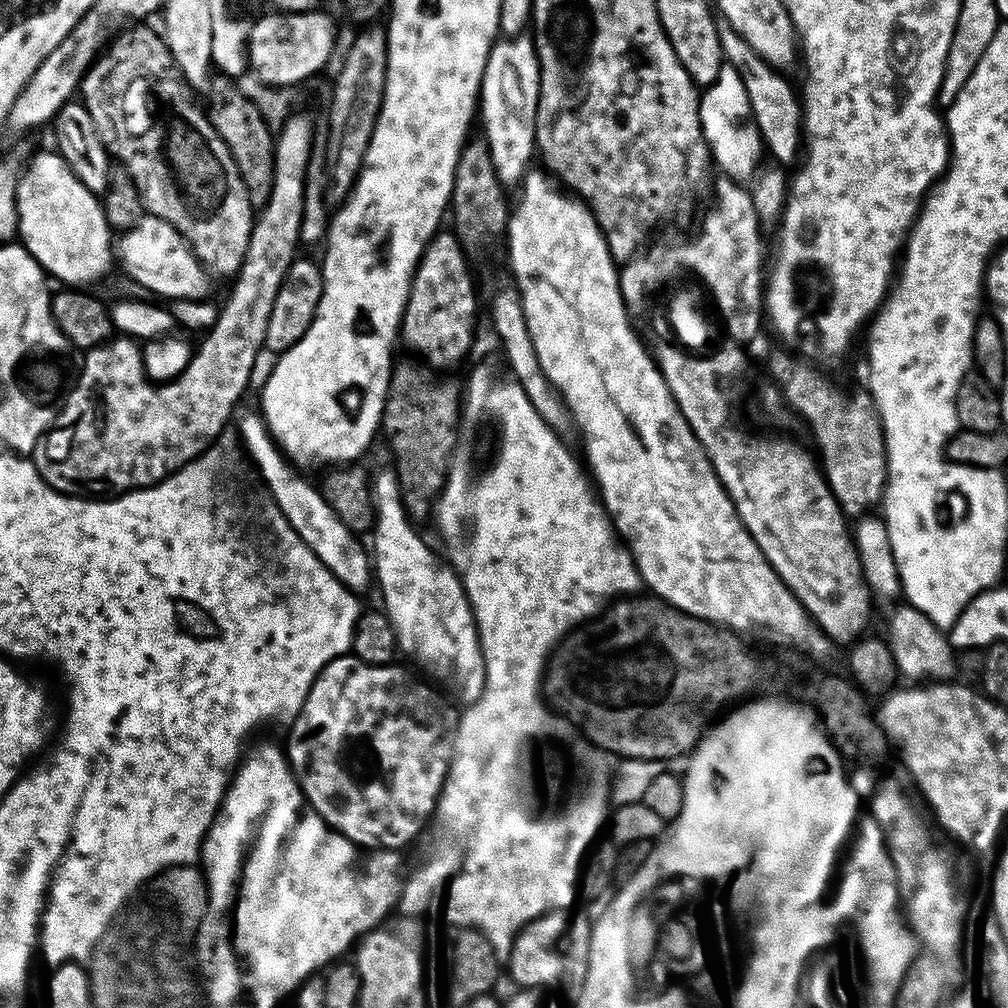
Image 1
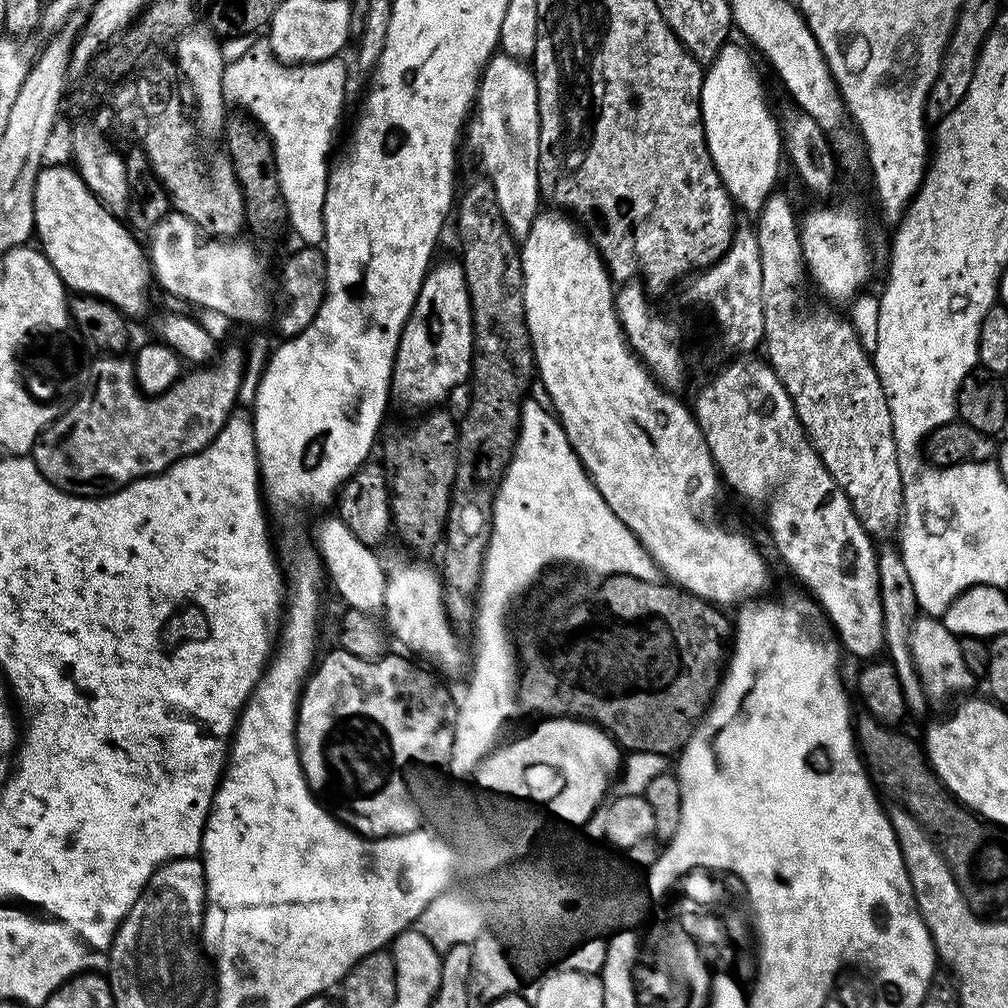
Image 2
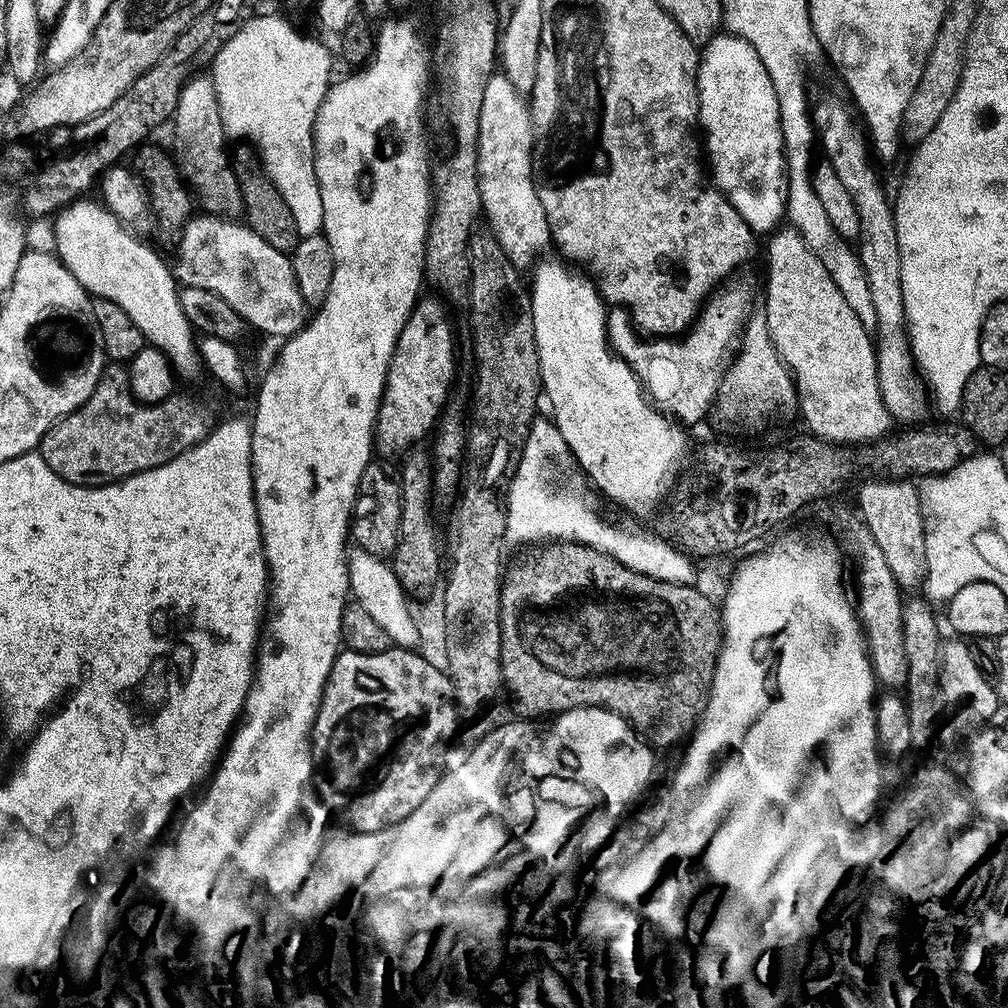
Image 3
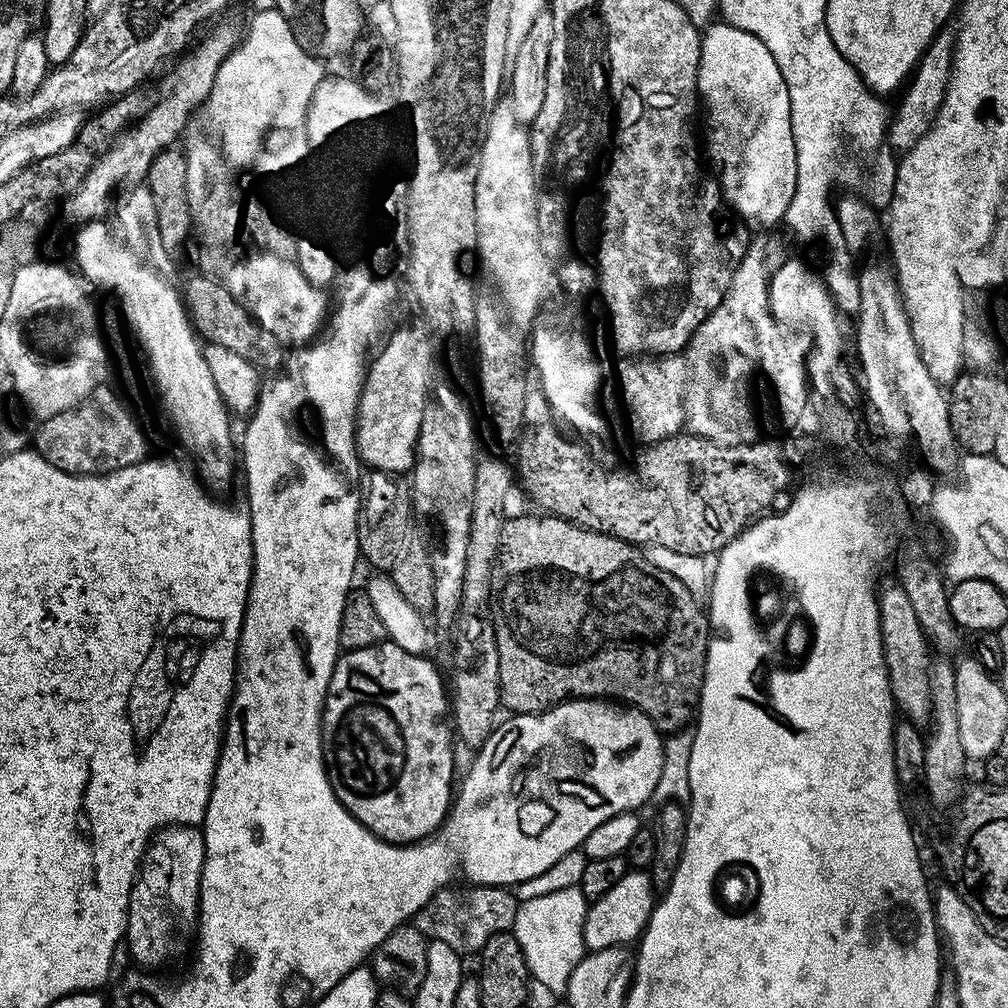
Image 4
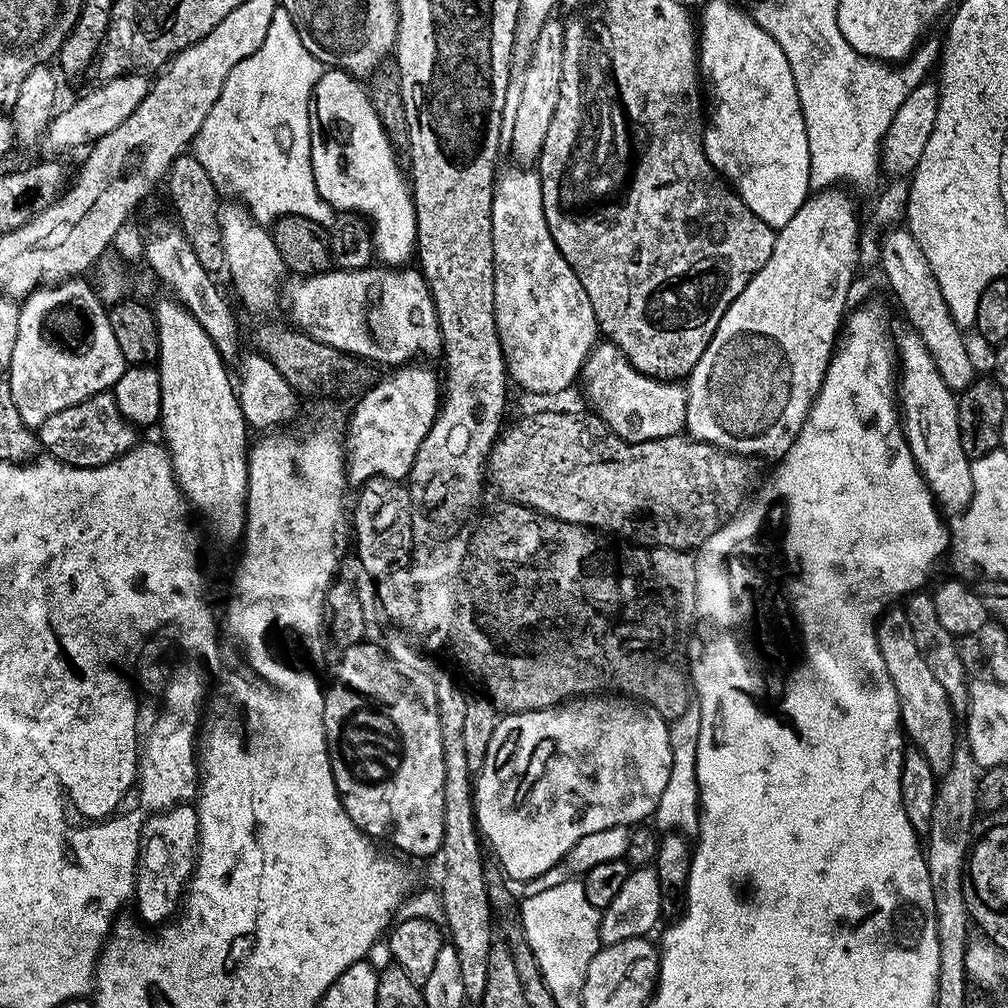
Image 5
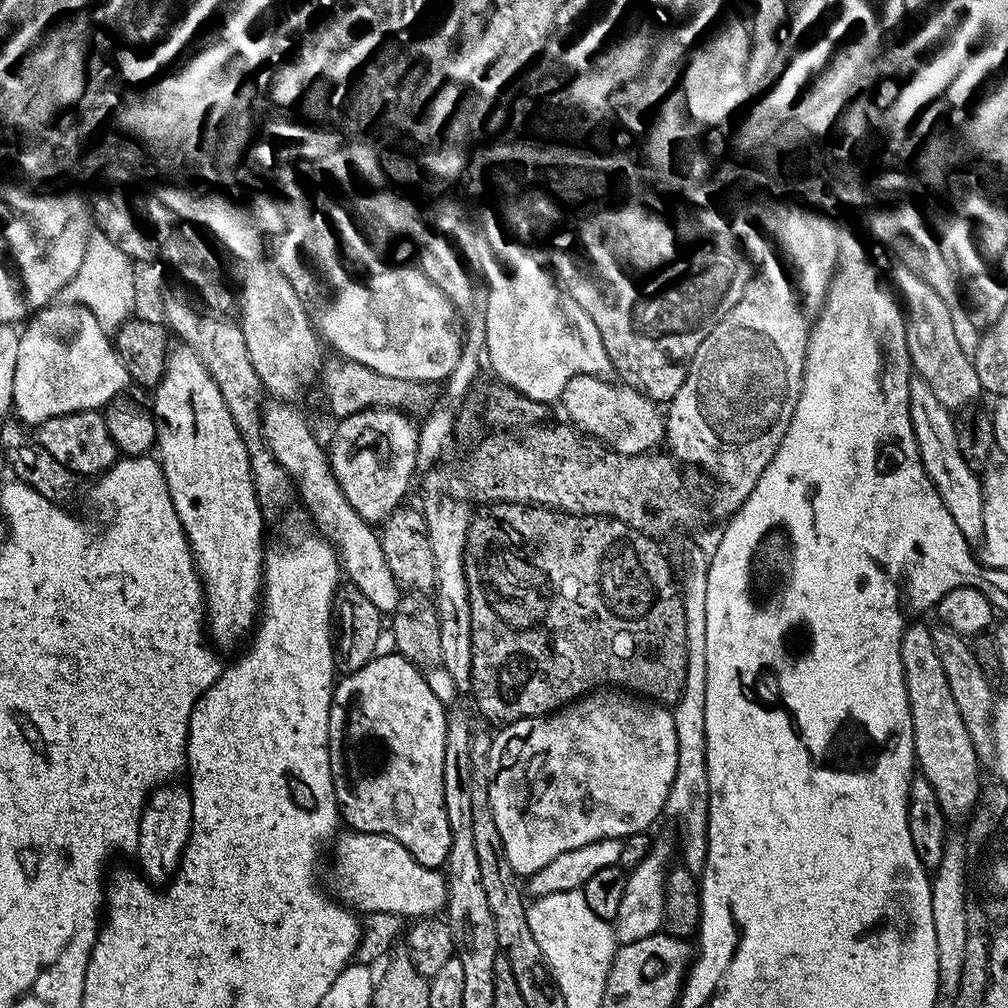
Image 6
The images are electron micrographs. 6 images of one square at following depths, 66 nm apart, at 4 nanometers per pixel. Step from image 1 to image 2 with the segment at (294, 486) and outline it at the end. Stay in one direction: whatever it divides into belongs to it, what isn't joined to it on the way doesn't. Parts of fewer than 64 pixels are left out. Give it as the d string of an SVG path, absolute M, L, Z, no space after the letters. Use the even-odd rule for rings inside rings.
M334 517L321 522L319 542L323 545L322 554L331 574L335 576L337 589L335 593L346 602L348 608L377 613L383 609L386 601L386 568L380 562L373 547L360 542L355 534L339 519Z

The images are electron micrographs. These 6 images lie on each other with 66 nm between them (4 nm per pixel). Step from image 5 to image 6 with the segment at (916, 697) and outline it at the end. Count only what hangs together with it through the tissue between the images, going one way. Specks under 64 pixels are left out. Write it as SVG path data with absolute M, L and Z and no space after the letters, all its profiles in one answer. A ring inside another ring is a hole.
M909 623L905 627L900 643L900 657L912 715L912 733L919 775L925 776L930 786L934 786L934 794L938 794L940 809L945 817L967 817L975 809L980 798L982 760L976 755L975 742L967 732L959 706L954 702L950 686L947 685L946 673L942 670L938 655L935 654L928 624Z

